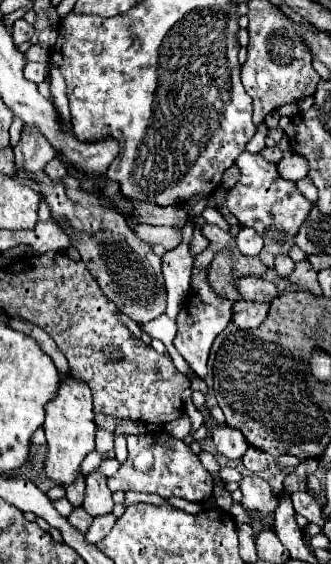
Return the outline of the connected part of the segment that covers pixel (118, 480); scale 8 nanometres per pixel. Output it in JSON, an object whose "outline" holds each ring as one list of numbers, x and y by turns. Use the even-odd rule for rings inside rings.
{"outline":[[149,432,141,436,127,436,129,456,119,466,119,470,107,480,113,492,149,492,159,494,163,498,179,496,189,502,203,502,211,498,213,492,213,478,199,462,199,456,179,438,167,432]]}

